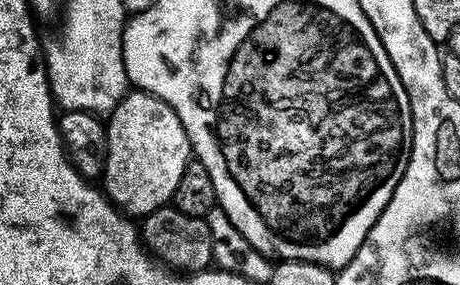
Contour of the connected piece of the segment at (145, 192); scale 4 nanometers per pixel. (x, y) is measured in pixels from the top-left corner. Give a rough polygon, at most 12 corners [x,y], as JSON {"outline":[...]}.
{"outline":[[130,90],[104,128],[109,203],[172,200],[191,144],[168,103]]}

